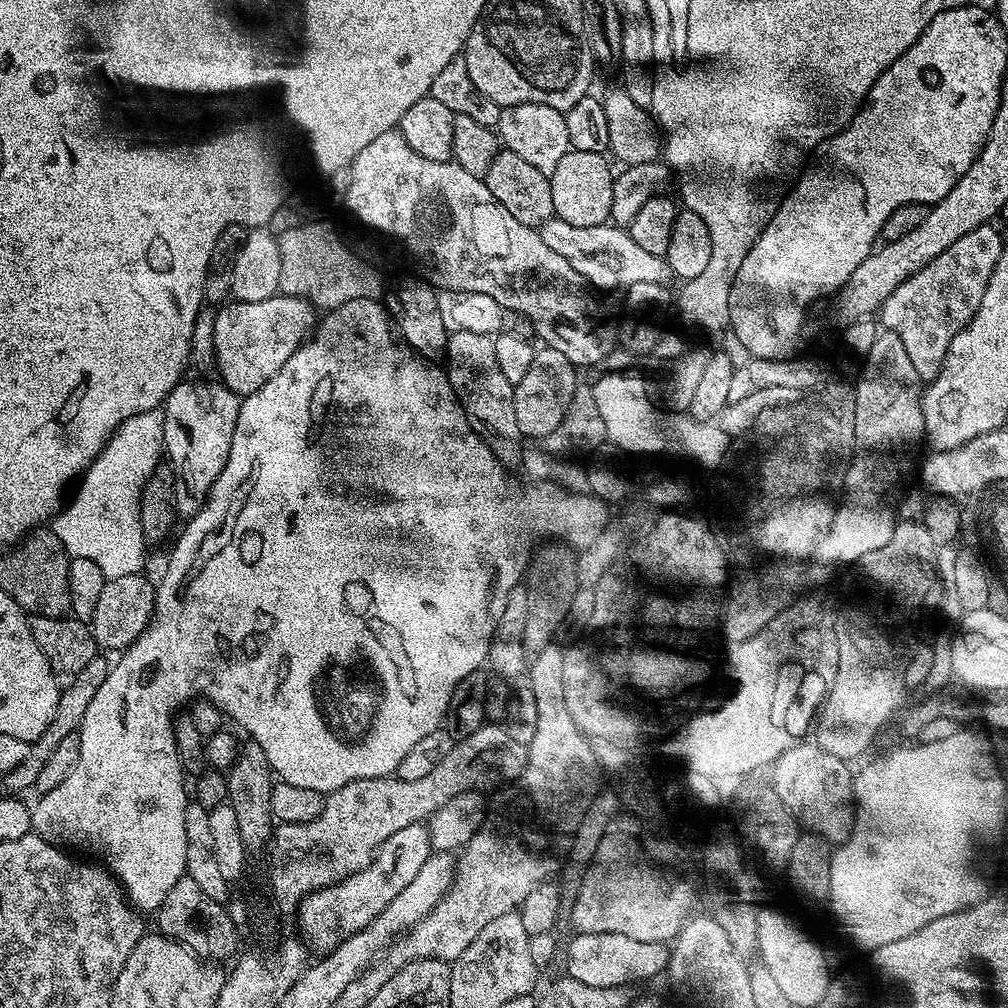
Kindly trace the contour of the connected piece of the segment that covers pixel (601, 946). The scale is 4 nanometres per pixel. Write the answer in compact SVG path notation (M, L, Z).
M576 934L568 944L566 976L587 986L618 987L640 984L663 973L668 966L670 948L664 942L637 942L623 934Z

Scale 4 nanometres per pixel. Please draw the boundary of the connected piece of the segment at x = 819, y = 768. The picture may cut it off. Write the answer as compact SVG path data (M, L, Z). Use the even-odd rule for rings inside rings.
M796 744L785 747L771 765L771 791L796 818L797 825L839 846L848 839L856 821L856 800L852 796L854 772L849 761L826 754L819 744Z

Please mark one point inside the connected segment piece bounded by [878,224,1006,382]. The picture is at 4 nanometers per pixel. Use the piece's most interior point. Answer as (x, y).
(930, 307)

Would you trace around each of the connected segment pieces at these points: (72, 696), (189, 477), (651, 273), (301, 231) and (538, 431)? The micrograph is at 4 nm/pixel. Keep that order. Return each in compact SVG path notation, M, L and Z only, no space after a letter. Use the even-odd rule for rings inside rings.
M97 654L94 658L90 658L90 663L78 673L78 678L74 678L74 682L70 682L70 686L62 689L58 698L58 710L54 710L54 719L51 720L50 726L46 726L46 730L42 730L42 734L37 740L29 743L28 756L22 758L22 762L18 762L18 766L14 766L14 770L10 770L2 777L5 793L24 794L20 792L26 791L27 788L29 790L35 789L38 773L42 770L42 766L46 766L46 761L50 759L52 751L60 745L62 738L66 738L66 734L71 732L80 731L82 718L86 718L86 710L90 706L94 694L98 694L102 682L106 682L109 667L109 661L104 661L103 655Z
M191 378L181 380L164 399L164 452L166 460L172 463L176 511L181 517L196 515L201 504L208 499L208 492L218 474L222 474L222 466L226 466L226 458L230 454L240 402L241 397L233 394L224 384L207 384L204 380Z
M553 218L540 225L538 231L542 242L546 242L554 254L562 254L562 258L566 258L566 262L570 262L570 266L574 266L576 273L593 289L627 290L634 286L634 282L668 284L673 279L667 259L661 253L638 246L627 230L611 222L598 226L570 226L570 222Z
M313 220L281 233L279 242L281 295L302 297L324 312L346 302L380 300L383 297L384 285L379 274L345 246L332 225Z
M547 346L537 347L530 371L522 377L522 382L514 385L514 414L518 418L518 430L521 434L529 441L540 442L558 429L570 409L577 385L577 365L572 364L566 354Z

